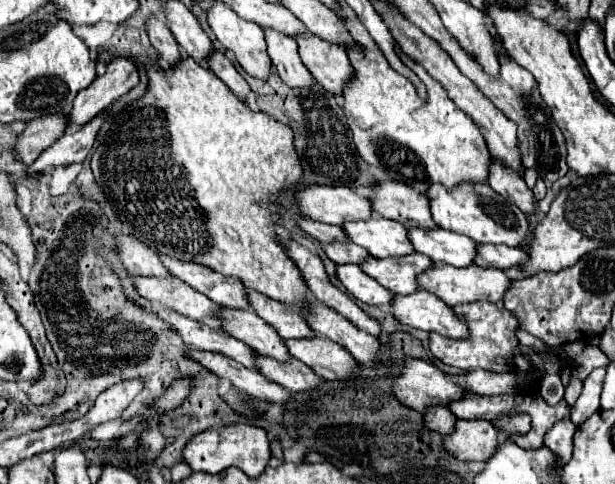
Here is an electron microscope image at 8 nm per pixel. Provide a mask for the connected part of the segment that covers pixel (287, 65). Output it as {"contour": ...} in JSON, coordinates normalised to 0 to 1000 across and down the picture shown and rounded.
{"contour":[[[428,58],[428,62],[431,62],[437,120],[450,140],[454,157],[460,161],[460,169],[467,169],[467,178],[473,182],[502,182],[509,174],[509,157],[489,128],[480,79],[441,58]]]}

